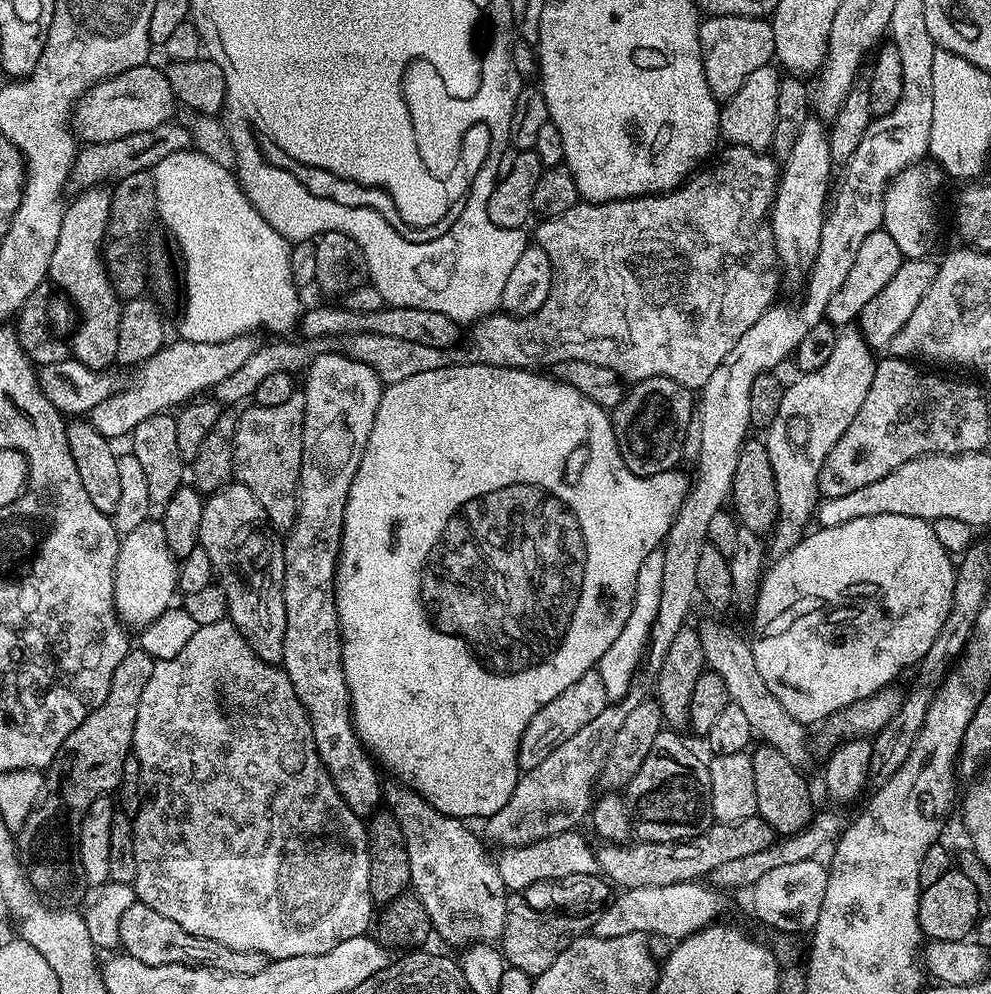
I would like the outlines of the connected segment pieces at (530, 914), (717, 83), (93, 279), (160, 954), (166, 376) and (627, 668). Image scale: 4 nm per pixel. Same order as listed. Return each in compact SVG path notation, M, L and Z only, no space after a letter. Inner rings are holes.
M521 903L520 912L509 911L508 920L504 923L502 951L507 967L522 970L527 976L538 977L550 966L554 958L562 954L581 935L581 917L576 914L557 914L552 910L537 910L531 904Z
M708 16L700 21L700 49L706 86L717 101L723 102L738 94L754 70L773 63L774 30L767 19L759 16Z
M97 186L95 188L85 188L76 197L67 201L62 218L62 230L58 230L58 242L54 246L54 254L50 258L50 270L48 280L53 285L57 284L70 299L76 303L76 308L80 311L80 325L76 328L76 333L70 339L71 355L78 362L90 366L90 370L95 372L107 372L116 364L118 354L118 318L122 301L116 296L111 282L108 281L108 271L104 269L104 235L110 222L110 206L112 205L112 193L107 187Z
M148 902L131 904L126 910L126 914L122 914L119 947L127 955L138 958L138 962L146 962L146 966L194 964L202 968L213 968L219 972L239 976L258 974L258 970L266 970L266 966L270 962L268 956L261 952L230 950L230 946L222 946L222 942L214 942L210 938L190 934L186 930L182 930L182 926L178 926L178 922L158 914L158 910L154 910L151 903Z
M245 334L226 342L190 342L176 338L174 342L165 343L158 354L139 365L137 372L140 373L133 386L119 389L95 407L90 414L90 423L109 440L131 435L134 426L143 419L171 411L209 390L215 390L250 358L250 354L260 349L261 341L254 337Z
M663 547L650 550L650 554L646 554L646 562L642 562L642 567L638 570L630 618L626 618L626 626L622 626L622 634L618 634L618 638L614 638L610 650L606 650L606 654L602 654L600 659L598 671L602 678L602 686L606 686L606 698L609 702L621 700L623 696L628 695L637 679L636 667L645 659L648 637L651 636L652 627L658 618L658 602L662 602L663 565Z

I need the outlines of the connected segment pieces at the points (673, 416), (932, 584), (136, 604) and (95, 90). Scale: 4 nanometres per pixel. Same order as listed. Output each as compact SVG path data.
M665 376L637 380L624 393L624 401L611 409L612 429L626 466L639 476L657 476L681 463L686 428L694 415L694 396Z
M878 514L870 518L854 518L850 522L842 522L842 526L817 527L809 531L792 549L777 555L775 559L773 564L771 561L770 567L763 573L763 580L760 581L760 591L750 616L752 617L750 643L754 662L758 666L758 674L762 674L762 682L770 686L770 694L774 694L774 698L778 698L782 706L786 706L789 714L798 718L798 722L805 726L813 726L812 724L818 723L819 720L827 721L843 708L849 708L855 700L865 700L875 692L883 692L903 668L911 669L918 665L933 645L938 630L942 629L946 616L950 614L951 603L954 602L957 565L953 557L944 549L942 542L938 542L938 534L934 534L929 521L906 514Z
M146 519L142 526L123 533L114 569L114 602L121 624L143 630L167 608L173 607L175 600L172 599L178 596L177 571L177 557L172 555L170 546L166 546L166 530L159 519Z
M154 64L134 66L109 80L101 80L86 92L72 109L71 125L77 141L84 144L114 142L128 134L142 134L142 130L154 130L154 126L169 123L178 101L165 73Z

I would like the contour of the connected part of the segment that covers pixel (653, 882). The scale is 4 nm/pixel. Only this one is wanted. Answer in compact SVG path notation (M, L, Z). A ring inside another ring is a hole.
M754 815L746 818L746 822L729 824L713 822L702 834L692 836L689 840L674 842L646 840L629 844L604 842L599 845L601 848L595 849L596 866L604 879L615 887L617 884L617 889L620 890L638 886L674 886L678 882L687 880L696 882L701 878L711 877L712 871L722 866L722 862L734 862L734 858L742 858L745 854L758 854L758 850L766 850L777 838L767 822L761 816Z

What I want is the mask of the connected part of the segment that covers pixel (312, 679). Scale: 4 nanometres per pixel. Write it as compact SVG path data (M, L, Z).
M340 350L319 353L308 365L306 375L308 377L305 378L304 384L302 380L304 429L302 430L302 470L300 471L296 520L291 528L287 529L286 539L283 541L286 638L282 667L294 686L294 694L298 694L310 718L314 746L338 794L342 794L342 798L350 806L350 810L354 810L354 814L368 818L381 807L382 779L380 780L379 774L376 773L377 761L360 741L356 727L352 725L352 699L350 690L346 686L346 674L342 670L340 623L336 609L336 565L340 562L342 526L350 486L358 474L358 466L366 450L368 435L374 426L374 414L378 414L382 385L378 374L374 374L370 366L345 356Z

